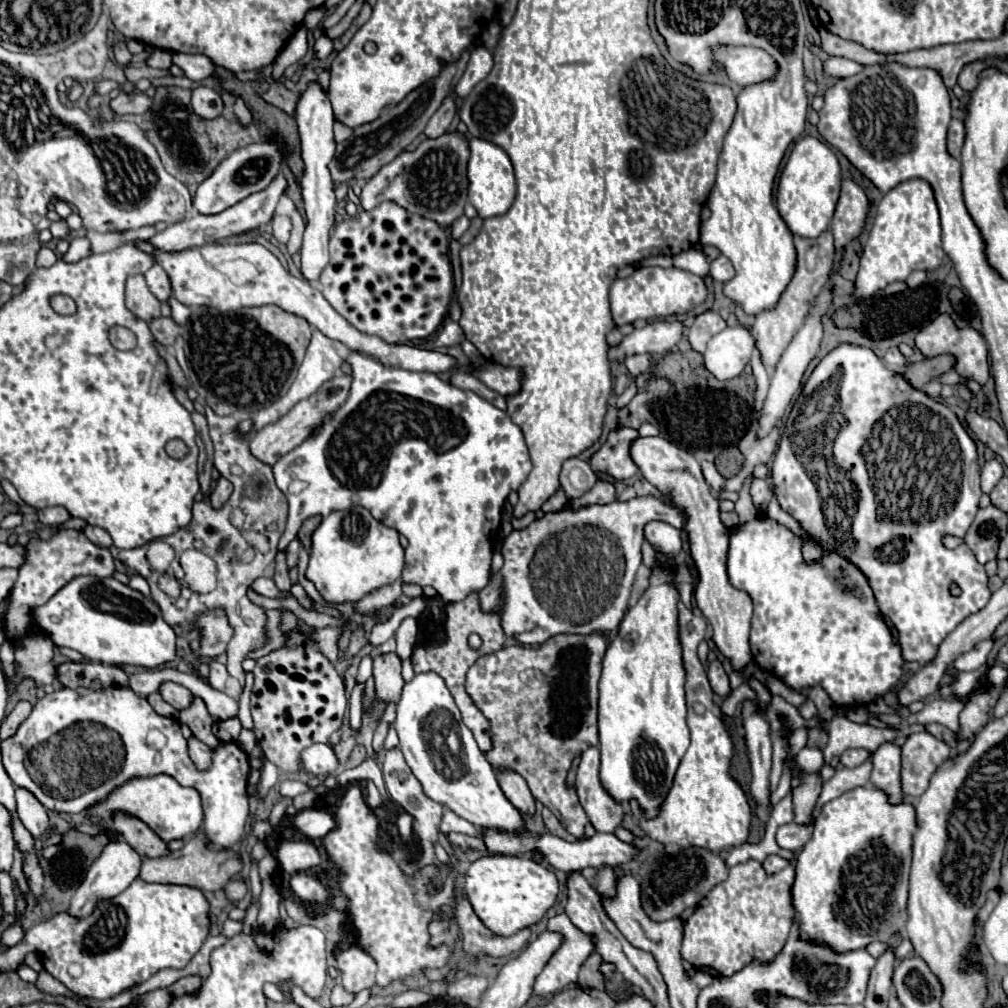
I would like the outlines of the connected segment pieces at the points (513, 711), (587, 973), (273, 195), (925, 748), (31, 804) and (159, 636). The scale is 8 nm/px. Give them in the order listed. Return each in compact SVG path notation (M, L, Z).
M557 634L547 642L535 648L507 646L493 654L481 656L467 672L467 694L479 706L479 710L491 720L493 732L493 750L487 754L487 760L495 768L513 768L519 772L533 792L535 800L547 806L559 822L577 838L585 838L585 824L589 822L585 810L579 804L575 788L567 784L569 768L583 750L599 744L597 734L597 698L599 698L599 678L601 662L607 650L605 634Z
M593 952L593 954L583 962L583 966L581 966L581 970L579 970L577 986L601 990L601 988L605 986L605 978L603 978L601 972L599 972L599 964L601 964L601 962L603 962L603 958L599 958L599 954Z
M279 174L267 190L261 190L261 192L255 192L247 198L243 198L241 202L237 202L235 206L229 206L227 210L219 212L219 214L199 214L199 212L193 212L187 220L183 222L177 222L177 224L171 224L167 230L155 234L151 238L151 244L155 244L157 248L161 250L171 250L171 252L179 252L179 250L185 250L185 248L191 248L191 246L203 246L203 244L211 244L211 242L217 242L221 238L229 238L229 236L235 236L235 234L243 234L243 232L249 232L249 230L259 230L263 224L267 224L271 220L271 216L275 214L275 208L277 208L277 202L279 202L279 196L281 192L287 188L287 180L283 174Z
M919 732L909 734L901 750L903 792L909 802L915 802L927 790L937 766L951 756L951 748L929 732Z
M17 788L15 790L15 800L17 800L17 816L19 816L19 820L23 822L23 826L33 836L41 836L51 828L47 808L27 788Z
M79 576L71 580L63 590L59 590L43 608L33 612L37 626L55 642L55 646L67 646L83 656L115 666L141 666L141 668L157 668L171 660L175 660L175 632L163 620L159 606L145 598L141 592L123 586L115 578L95 578L95 576Z

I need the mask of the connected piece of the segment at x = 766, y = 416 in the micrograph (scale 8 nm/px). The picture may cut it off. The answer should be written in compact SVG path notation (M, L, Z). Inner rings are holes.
M835 260L833 268L831 268L831 272L829 272L829 280L827 280L825 288L819 292L819 296L815 298L815 304L813 304L811 312L807 314L805 324L799 328L799 332L795 334L795 338L791 340L791 344L789 344L787 350L783 352L783 356L781 356L781 360L779 360L775 372L771 374L771 386L769 386L769 394L767 394L767 400L765 400L765 406L763 406L763 416L761 416L761 420L759 420L757 436L765 436L765 434L771 432L771 428L775 426L775 422L783 416L785 408L789 406L791 396L795 394L795 390L801 388L803 372L805 372L805 368L809 366L809 362L813 360L813 356L815 356L815 352L817 352L817 348L819 348L819 342L821 342L821 338L823 338L823 324L821 324L821 318L827 314L827 310L829 310L829 306L831 306L831 302L833 302L833 280L831 280L831 278L833 278L839 270L841 270L841 260Z

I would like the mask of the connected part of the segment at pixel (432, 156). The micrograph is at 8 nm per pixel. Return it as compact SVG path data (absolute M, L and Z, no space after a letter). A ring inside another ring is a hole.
M445 132L441 138L425 138L413 152L403 152L395 162L383 166L361 190L359 200L363 210L373 210L379 202L391 200L405 210L431 218L447 228L463 216L467 202L467 160L469 144L459 132Z

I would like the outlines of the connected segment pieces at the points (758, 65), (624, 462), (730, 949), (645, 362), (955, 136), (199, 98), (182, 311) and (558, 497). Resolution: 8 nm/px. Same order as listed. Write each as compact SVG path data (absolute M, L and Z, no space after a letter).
M715 46L715 60L725 68L725 74L739 86L759 84L775 78L777 66L771 54L751 46Z
M617 428L607 436L607 442L601 450L591 458L591 468L595 472L605 472L615 480L627 480L639 472L635 462L631 460L629 448L631 442L639 438L639 432L633 428Z
M757 860L729 868L727 880L717 884L685 920L685 938L681 956L711 976L731 976L753 958L763 962L775 958L787 940L795 918L791 886L795 868L789 864L781 872L767 876Z
M635 354L635 356L631 356L631 358L625 358L623 360L623 364L629 368L629 372L631 372L631 376L635 378L637 374L641 374L641 372L647 372L649 370L649 366L653 364L653 358L649 356L649 354Z
M953 120L949 124L949 132L947 132L947 150L953 158L961 158L963 140L965 140L965 126L961 120Z
M199 86L197 90L193 90L191 106L193 106L195 114L199 118L205 118L205 120L219 118L221 112L223 112L223 100L221 100L221 96L215 90L207 88L207 86Z
M171 296L169 300L167 300L167 304L171 306L171 318L177 322L177 324L183 324L183 322L187 322L187 318L189 318L189 308L187 306L183 306L175 296Z
M559 488L559 492L557 492L555 496L551 496L551 498L541 506L541 510L543 510L543 512L557 512L557 510L561 510L561 508L565 508L565 506L567 506L565 494L563 494L563 490Z

